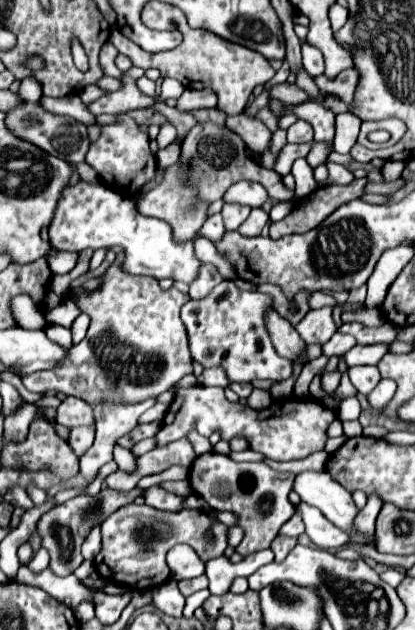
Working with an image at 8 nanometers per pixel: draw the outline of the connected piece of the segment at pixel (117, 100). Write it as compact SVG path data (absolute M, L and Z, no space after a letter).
M130 67L122 77L122 85L118 91L114 93L106 93L100 99L96 99L94 103L88 105L88 109L94 115L102 115L102 113L112 113L112 115L120 115L120 113L128 113L134 109L146 109L152 107L156 103L154 97L144 95L138 87L136 81L144 75L144 69L138 67Z

